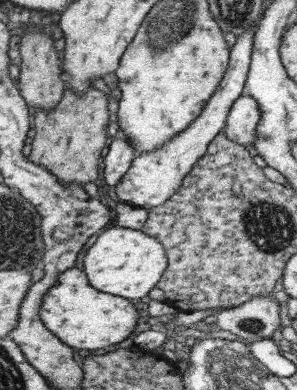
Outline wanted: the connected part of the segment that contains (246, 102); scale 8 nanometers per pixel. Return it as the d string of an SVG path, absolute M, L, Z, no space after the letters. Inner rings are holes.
M239 95L229 107L223 133L229 141L241 146L255 142L255 126L261 116L257 103L249 96Z

